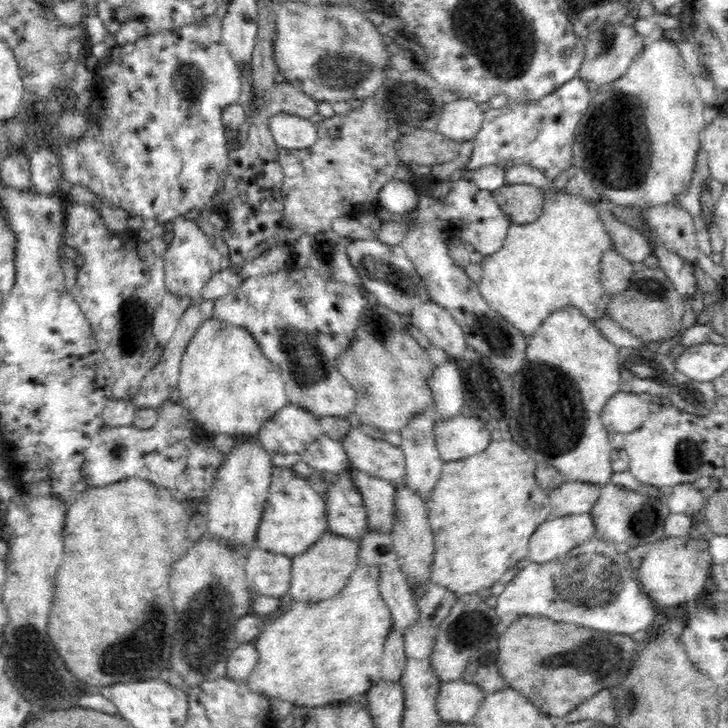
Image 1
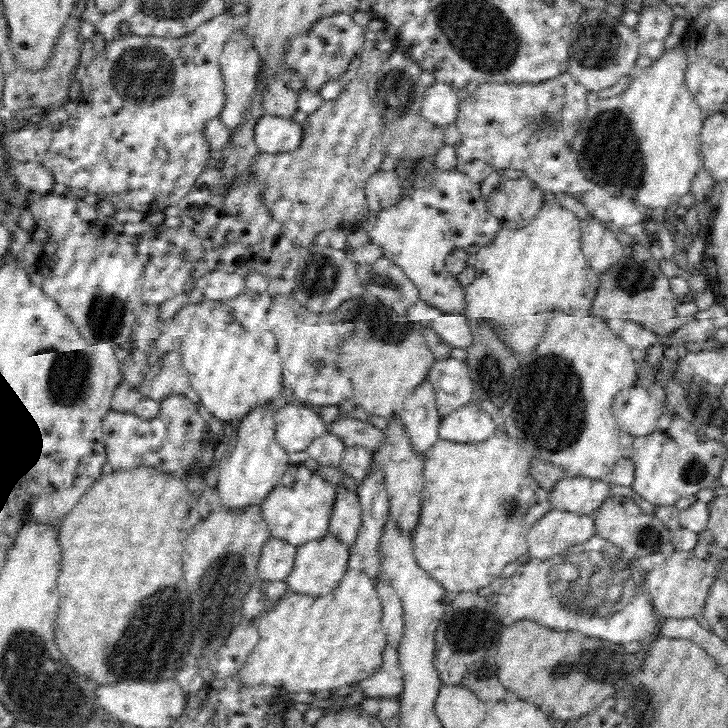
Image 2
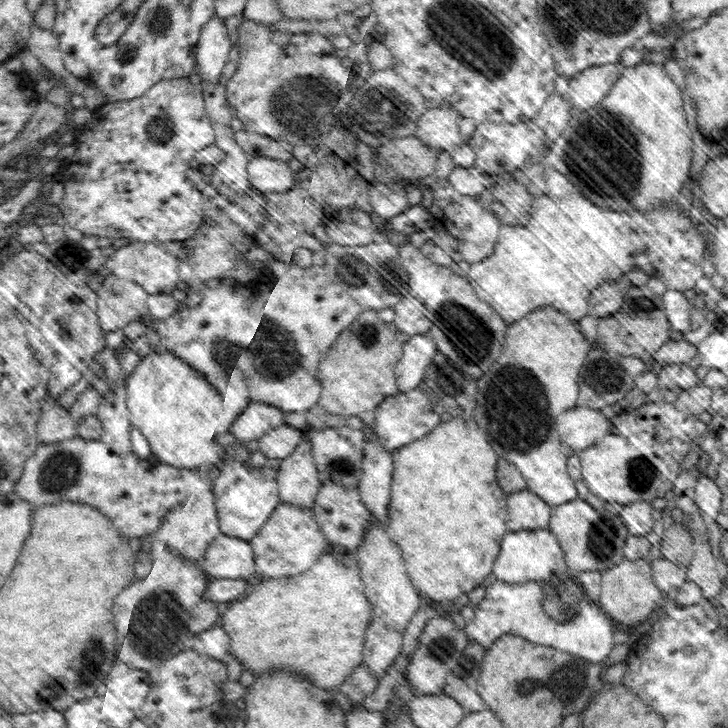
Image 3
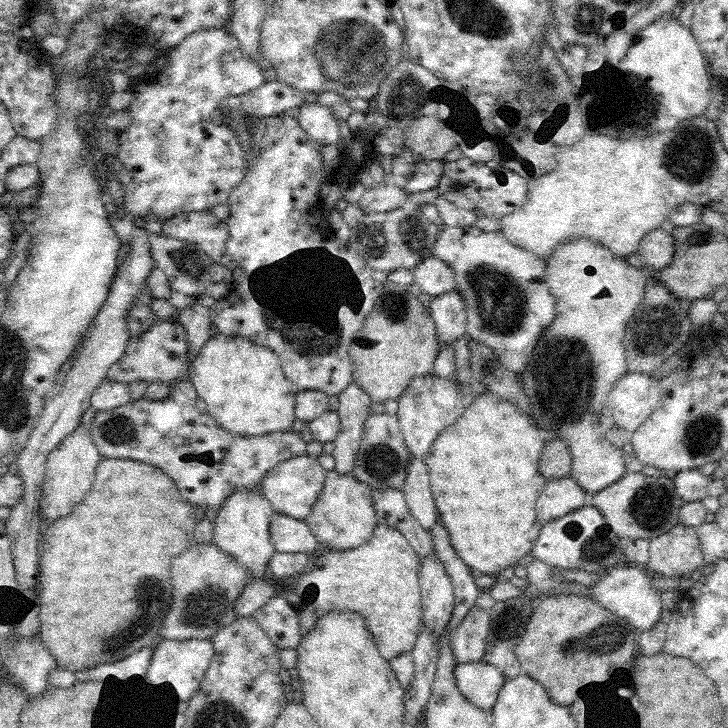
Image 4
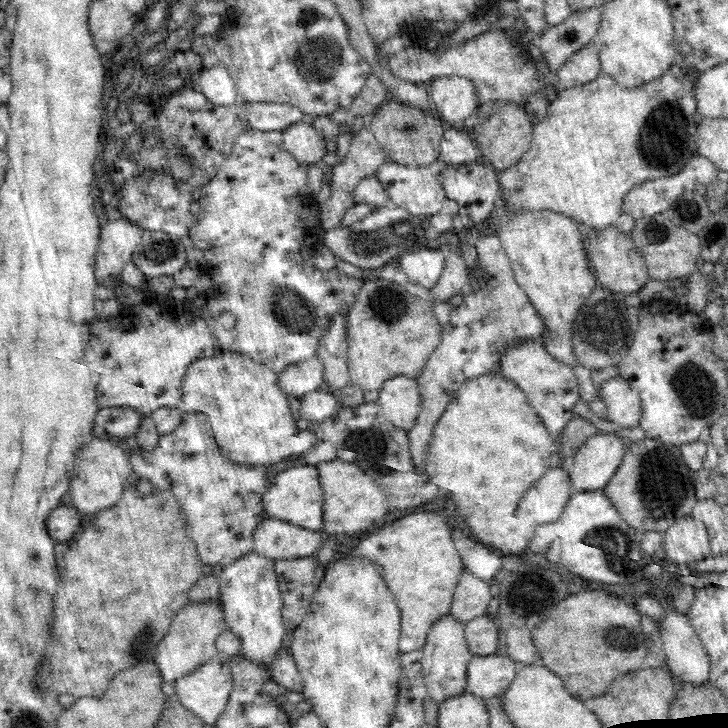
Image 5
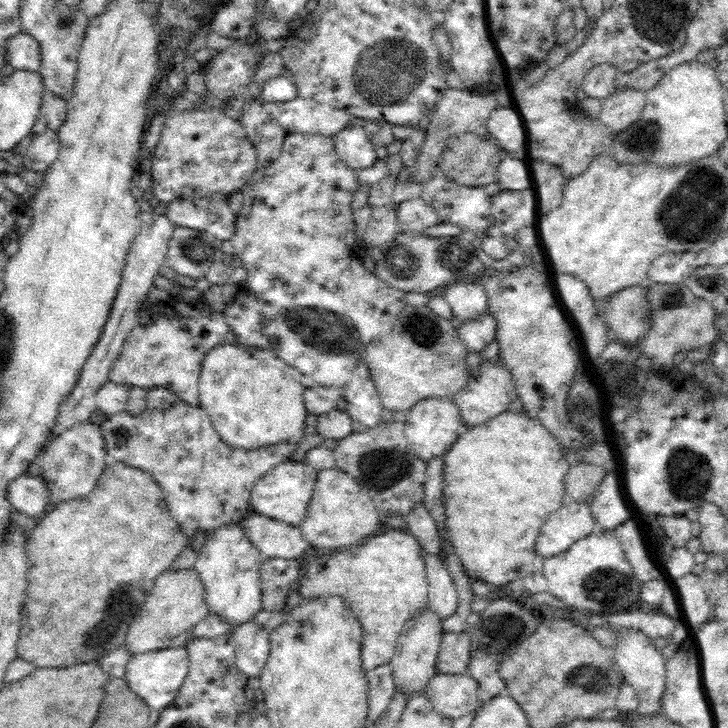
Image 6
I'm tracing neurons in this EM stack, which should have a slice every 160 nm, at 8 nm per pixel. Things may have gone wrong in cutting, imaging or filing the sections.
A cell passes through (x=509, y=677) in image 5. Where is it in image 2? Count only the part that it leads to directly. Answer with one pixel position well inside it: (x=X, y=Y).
(x=458, y=710)

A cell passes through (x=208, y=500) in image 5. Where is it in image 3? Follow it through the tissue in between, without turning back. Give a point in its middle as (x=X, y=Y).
(x=132, y=493)

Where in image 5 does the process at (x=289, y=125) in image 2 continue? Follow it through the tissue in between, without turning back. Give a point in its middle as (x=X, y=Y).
(x=302, y=141)

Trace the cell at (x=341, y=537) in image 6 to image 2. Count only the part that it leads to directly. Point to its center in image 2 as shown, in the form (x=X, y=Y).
(x=318, y=568)

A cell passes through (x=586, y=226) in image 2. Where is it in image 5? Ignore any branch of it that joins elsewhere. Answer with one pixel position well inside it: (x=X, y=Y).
(x=617, y=264)

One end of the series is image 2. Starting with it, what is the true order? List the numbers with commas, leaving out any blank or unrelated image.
2, 1, 3, 4, 6, 5

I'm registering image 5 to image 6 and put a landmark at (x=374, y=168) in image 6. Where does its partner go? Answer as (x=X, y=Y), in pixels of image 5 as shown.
(x=317, y=152)

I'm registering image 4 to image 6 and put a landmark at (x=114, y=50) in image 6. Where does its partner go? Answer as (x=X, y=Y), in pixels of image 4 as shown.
(x=70, y=80)

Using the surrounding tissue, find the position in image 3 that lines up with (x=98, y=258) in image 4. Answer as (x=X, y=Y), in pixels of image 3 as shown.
(x=39, y=278)

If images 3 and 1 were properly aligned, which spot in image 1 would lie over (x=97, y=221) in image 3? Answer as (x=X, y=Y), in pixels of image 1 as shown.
(x=148, y=207)

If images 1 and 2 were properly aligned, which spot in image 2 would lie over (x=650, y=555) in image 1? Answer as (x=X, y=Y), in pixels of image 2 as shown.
(x=663, y=569)

